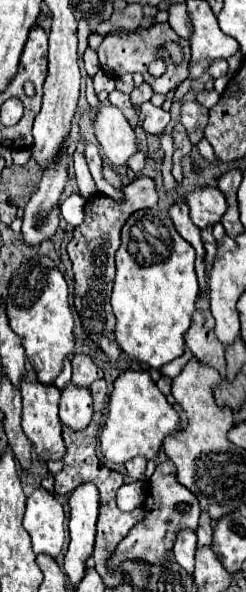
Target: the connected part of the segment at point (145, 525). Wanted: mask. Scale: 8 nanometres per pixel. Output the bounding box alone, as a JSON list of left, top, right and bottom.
[107,460,199,572]

